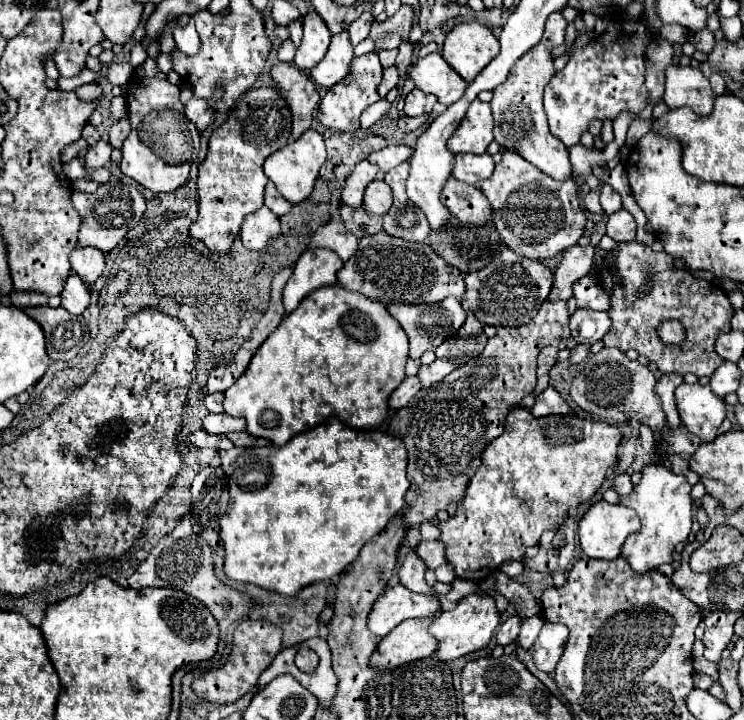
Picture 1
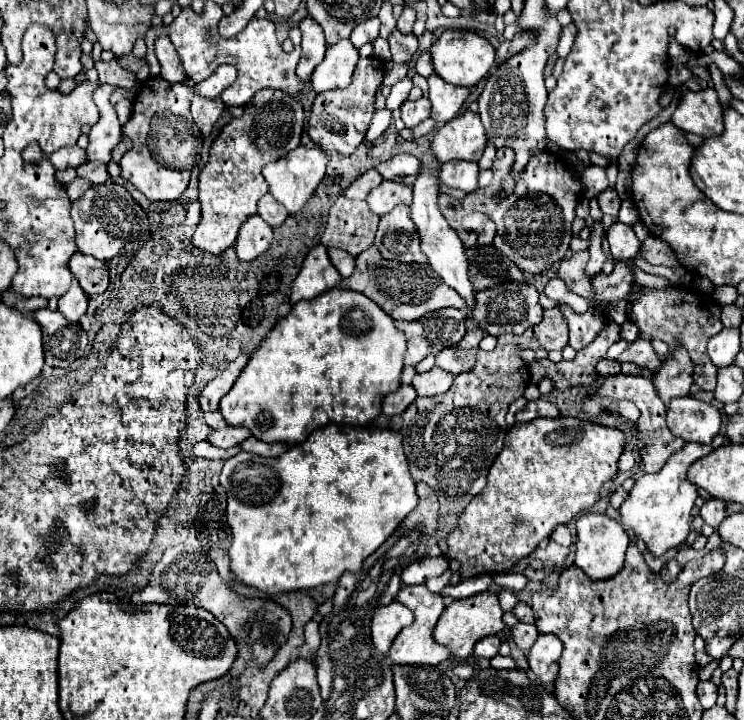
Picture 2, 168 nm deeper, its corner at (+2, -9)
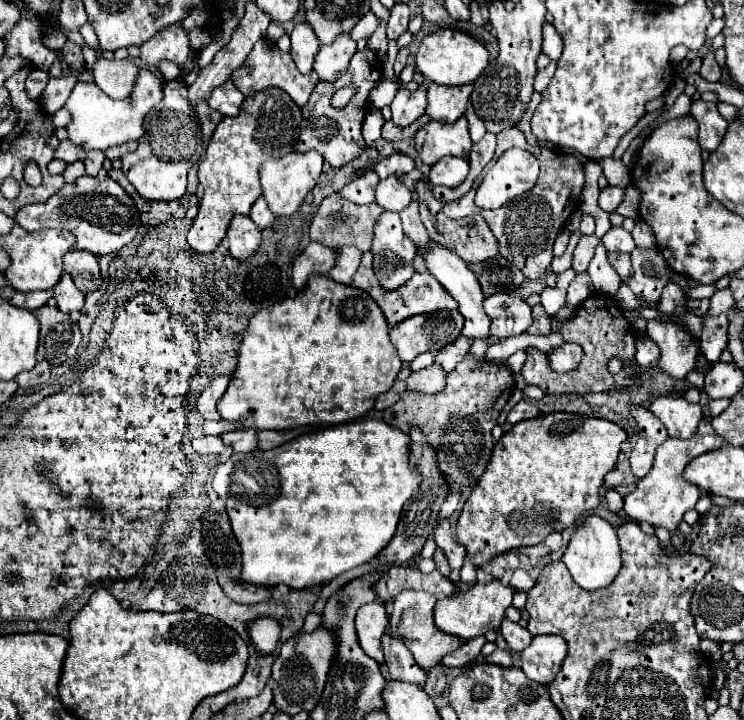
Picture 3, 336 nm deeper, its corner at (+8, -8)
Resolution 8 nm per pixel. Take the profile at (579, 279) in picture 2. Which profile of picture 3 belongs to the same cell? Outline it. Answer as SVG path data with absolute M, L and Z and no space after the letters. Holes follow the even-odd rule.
M593 234L593 236L581 236L577 248L575 248L575 254L573 254L573 270L579 274L579 272L585 272L593 254L595 254L595 248L601 244L601 240Z

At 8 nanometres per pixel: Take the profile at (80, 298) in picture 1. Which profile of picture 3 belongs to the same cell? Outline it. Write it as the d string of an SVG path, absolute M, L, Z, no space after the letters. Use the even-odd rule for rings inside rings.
M67 274L61 276L59 284L53 288L53 294L55 294L55 300L57 300L57 308L59 308L61 312L65 312L65 314L83 308L85 294L75 288L71 276L67 276Z

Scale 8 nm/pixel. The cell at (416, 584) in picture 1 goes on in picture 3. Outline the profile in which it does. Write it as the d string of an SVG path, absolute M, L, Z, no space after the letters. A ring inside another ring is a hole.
M407 590L407 592L401 592L393 600L393 612L389 616L389 630L391 630L391 634L403 638L403 642L411 650L415 662L425 672L435 668L447 652L453 652L455 648L459 648L463 644L463 640L455 640L455 636L447 636L445 632L439 632L439 628L435 628L435 622L433 622L435 602L437 602L437 598L431 596L429 592Z

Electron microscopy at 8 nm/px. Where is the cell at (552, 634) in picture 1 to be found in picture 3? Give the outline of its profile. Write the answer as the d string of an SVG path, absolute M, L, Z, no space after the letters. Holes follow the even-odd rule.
M535 636L531 646L527 646L521 652L521 670L527 674L527 678L531 678L533 682L539 684L551 684L559 672L559 668L563 666L563 660L567 656L567 642L559 636Z

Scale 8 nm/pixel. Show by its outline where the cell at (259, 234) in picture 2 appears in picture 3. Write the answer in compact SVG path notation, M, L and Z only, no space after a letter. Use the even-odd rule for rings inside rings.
M235 214L229 222L227 230L227 248L233 258L245 260L251 256L261 244L261 230L253 224L249 216Z

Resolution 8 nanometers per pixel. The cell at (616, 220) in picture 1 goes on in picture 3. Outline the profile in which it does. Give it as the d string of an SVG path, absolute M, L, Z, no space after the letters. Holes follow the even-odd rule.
M611 228L605 236L603 236L603 246L611 252L611 250L617 250L617 252L633 252L635 248L635 242L631 238L631 234L625 230L625 228Z

